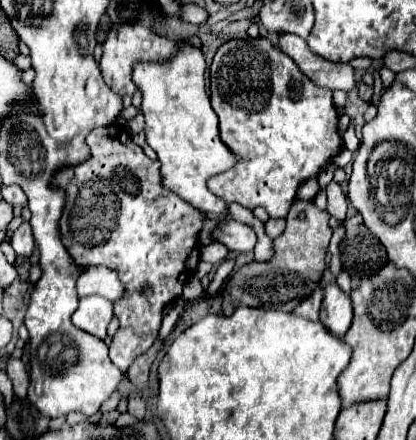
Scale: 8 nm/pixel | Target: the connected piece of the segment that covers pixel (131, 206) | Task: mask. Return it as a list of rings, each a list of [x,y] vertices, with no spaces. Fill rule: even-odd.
[[[98,127],[90,131],[86,143],[92,149],[92,157],[82,165],[66,169],[54,177],[54,185],[64,187],[68,193],[68,201],[60,219],[60,235],[64,247],[78,267],[104,265],[116,271],[124,285],[124,293],[128,299],[114,301],[114,315],[120,321],[120,329],[112,339],[110,359],[122,373],[126,373],[134,359],[152,347],[158,335],[160,321],[164,317],[164,309],[180,297],[184,281],[192,275],[190,263],[186,261],[198,247],[198,235],[208,215],[196,211],[194,207],[188,207],[182,199],[176,199],[176,195],[168,195],[160,187],[160,163],[150,161],[144,151],[132,143],[128,133],[120,129]]]

